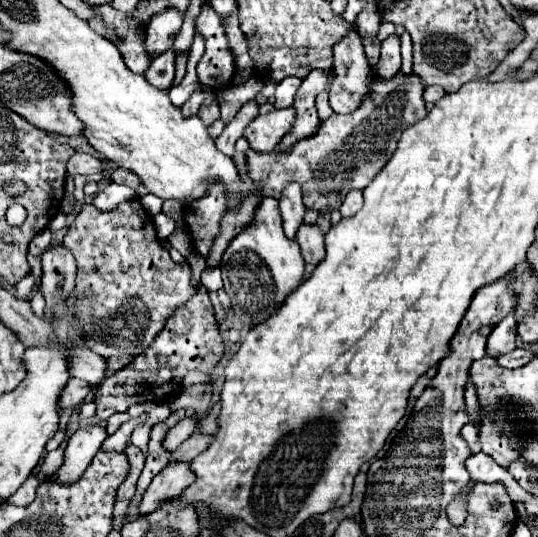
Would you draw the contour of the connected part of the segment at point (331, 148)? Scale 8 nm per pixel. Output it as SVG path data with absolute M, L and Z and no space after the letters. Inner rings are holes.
M399 71L391 79L373 75L369 95L351 115L333 113L319 125L315 135L295 143L287 151L255 153L253 149L247 149L249 177L263 195L275 199L279 199L289 181L299 181L303 187L305 207L313 207L317 211L337 209L349 189L365 189L367 183L371 183L371 179L393 155L401 131L427 115L423 89L425 85L415 73L405 75ZM319 199L325 207L319 207Z

